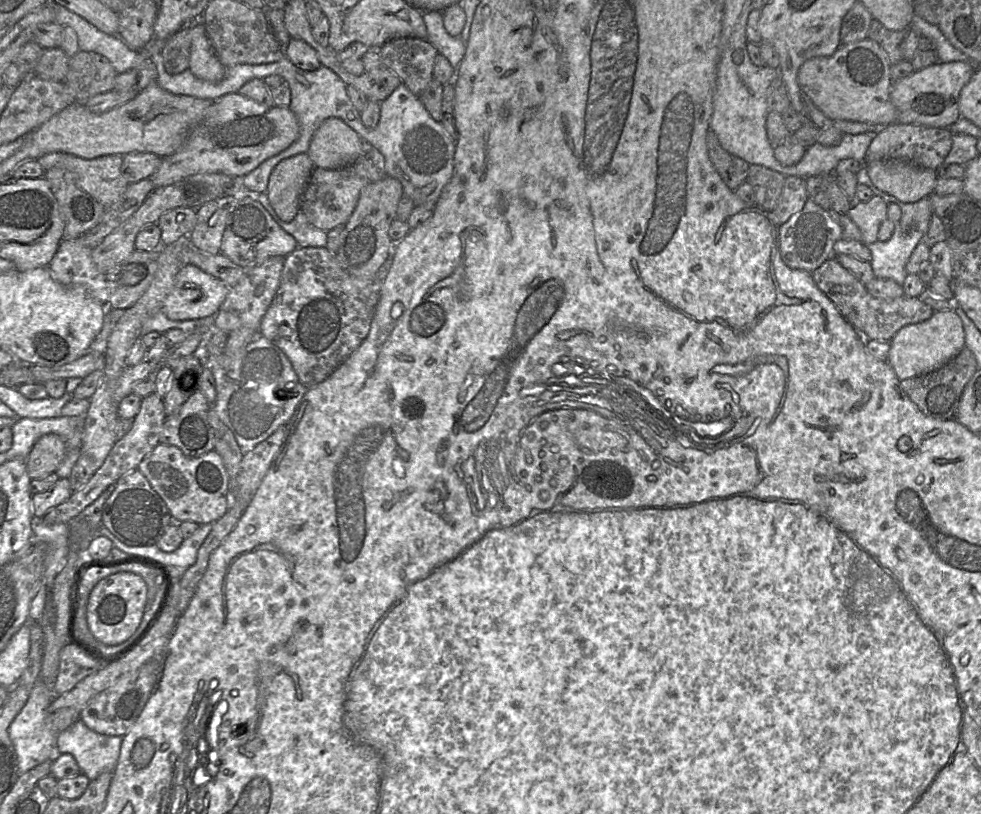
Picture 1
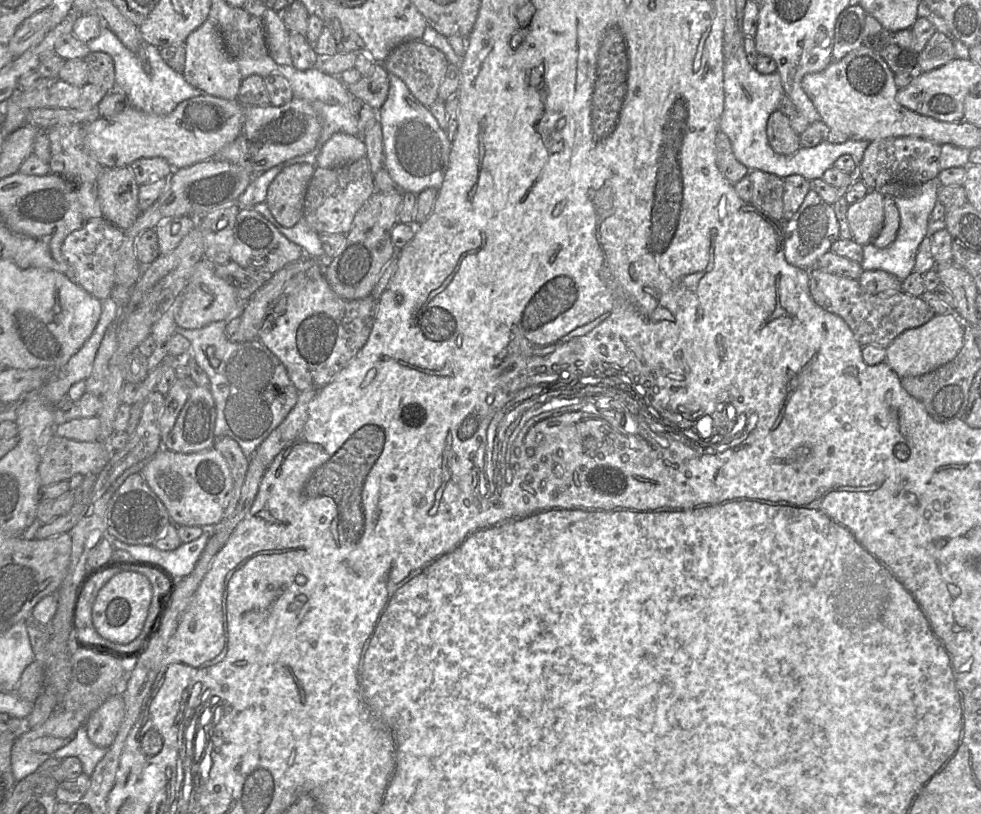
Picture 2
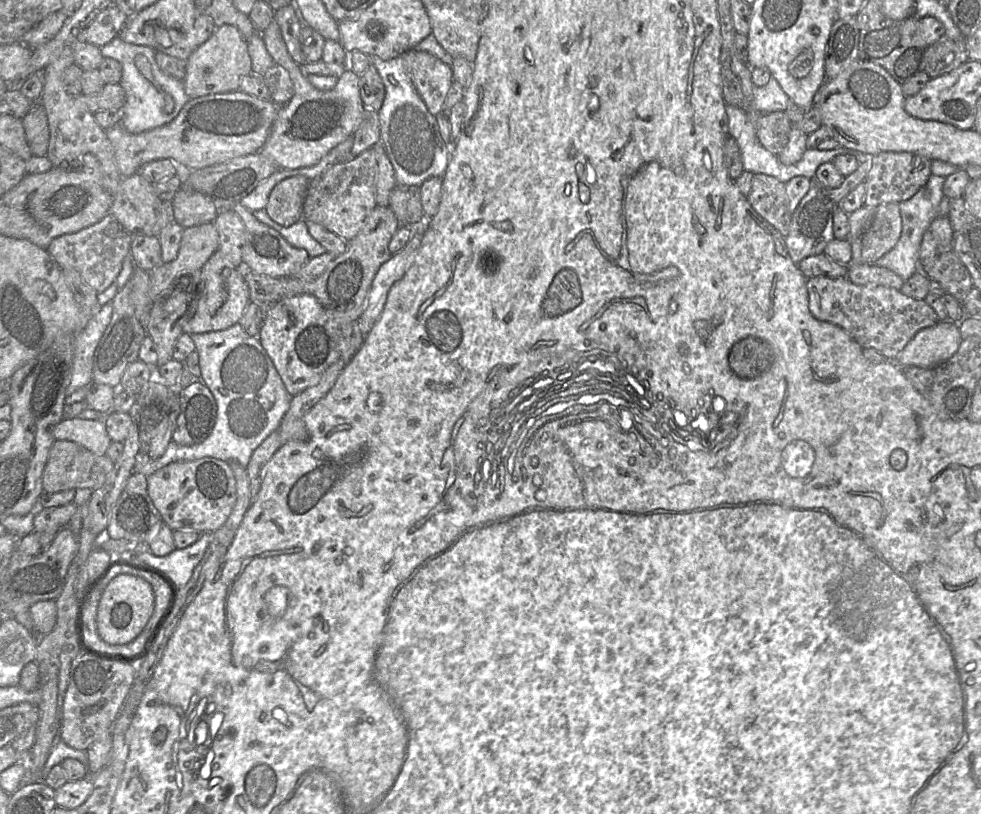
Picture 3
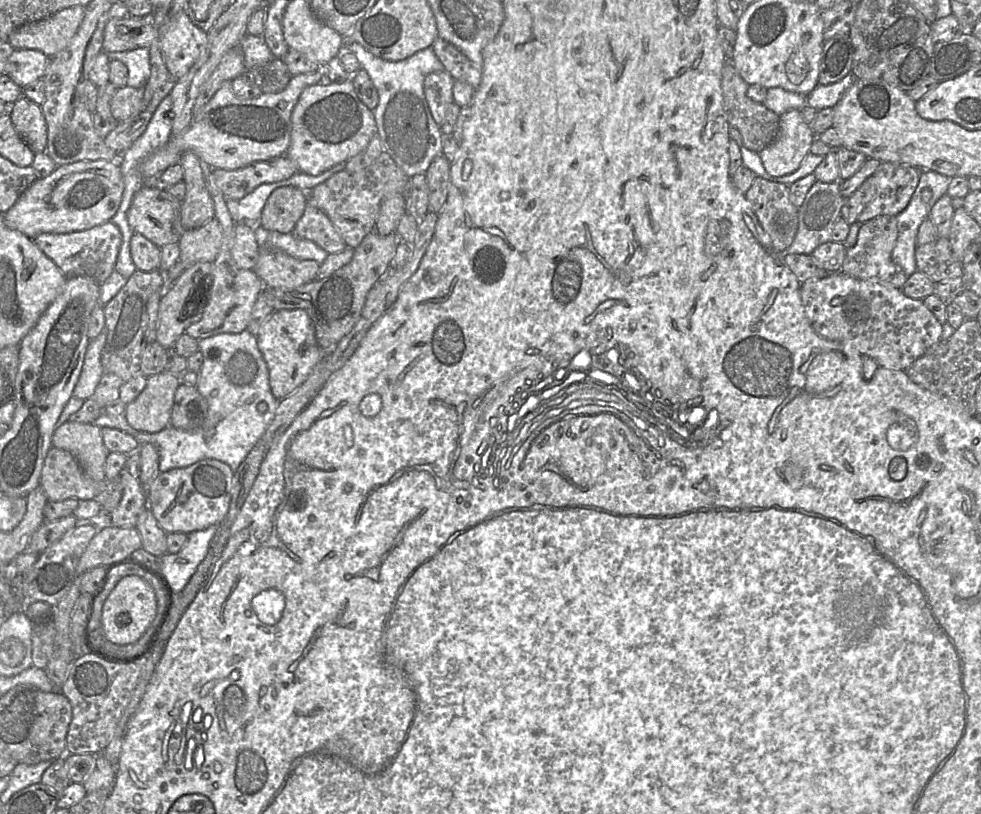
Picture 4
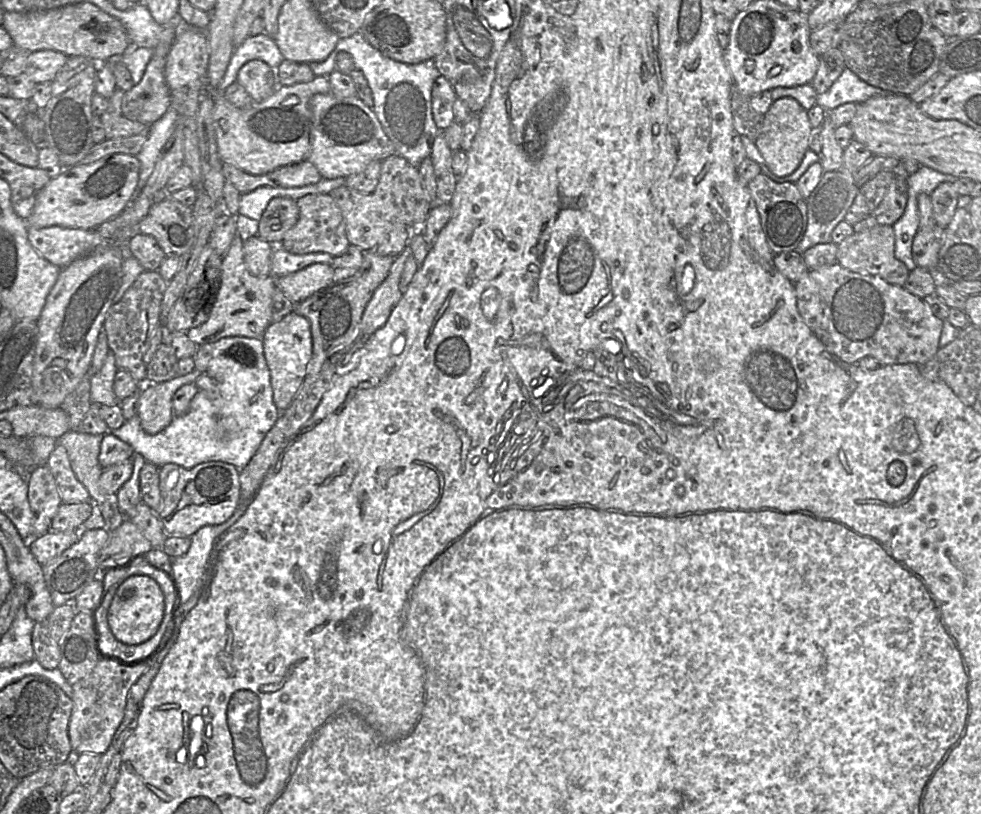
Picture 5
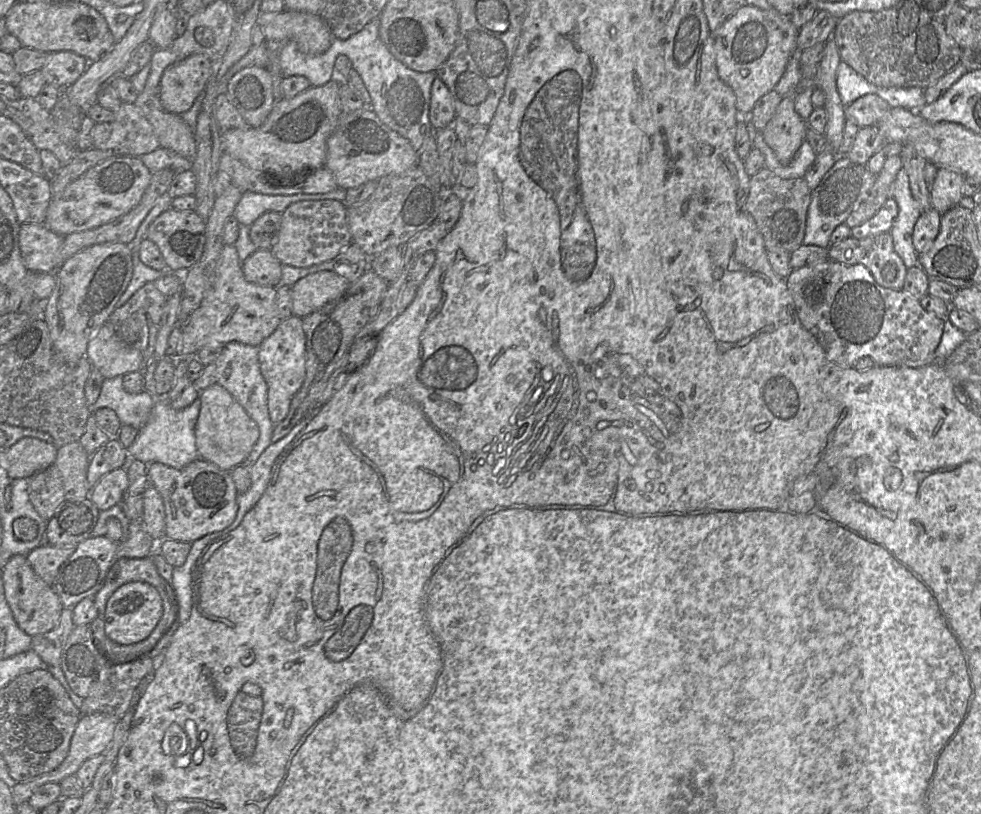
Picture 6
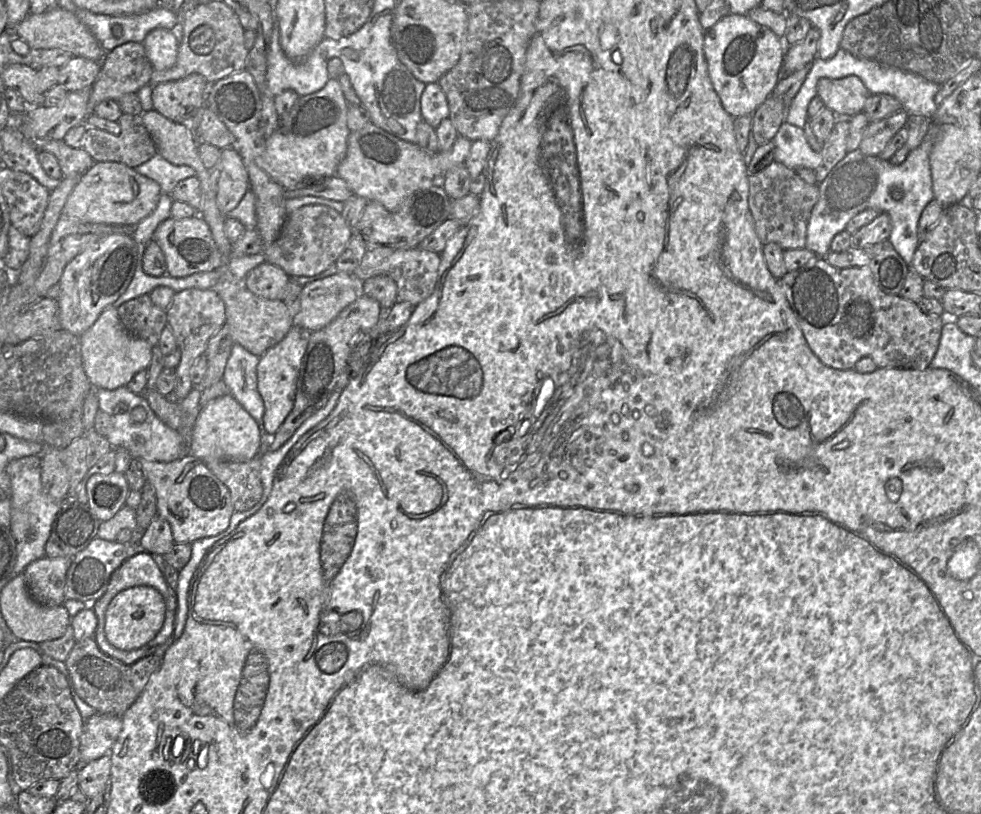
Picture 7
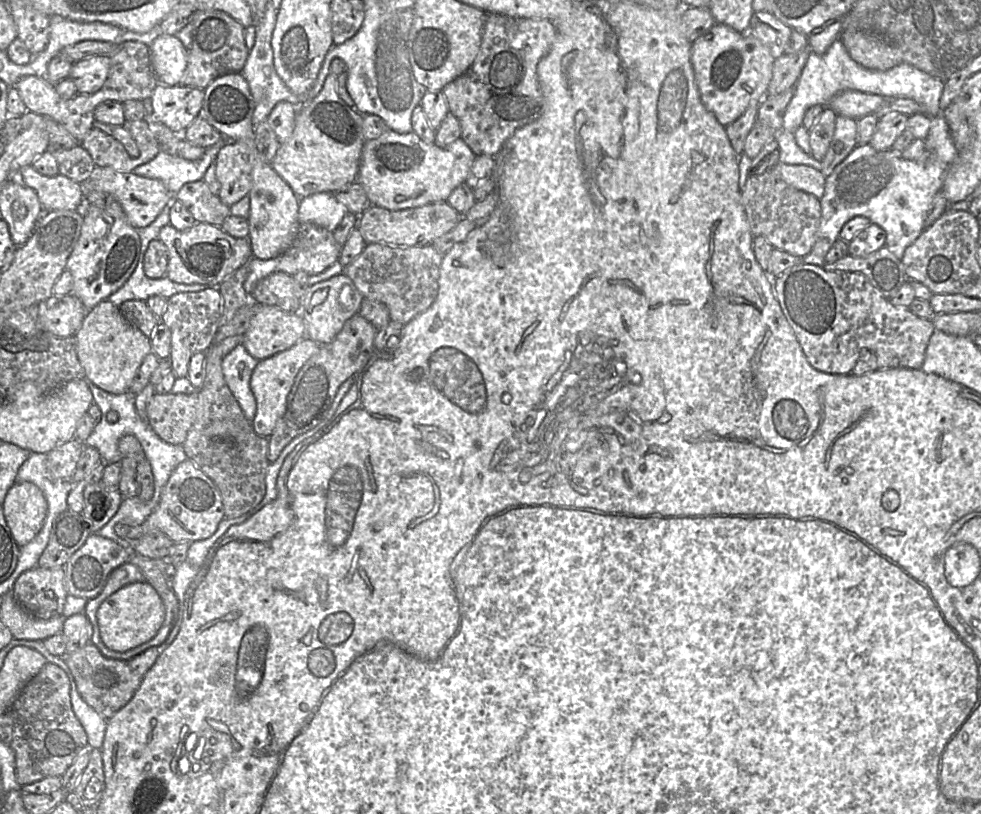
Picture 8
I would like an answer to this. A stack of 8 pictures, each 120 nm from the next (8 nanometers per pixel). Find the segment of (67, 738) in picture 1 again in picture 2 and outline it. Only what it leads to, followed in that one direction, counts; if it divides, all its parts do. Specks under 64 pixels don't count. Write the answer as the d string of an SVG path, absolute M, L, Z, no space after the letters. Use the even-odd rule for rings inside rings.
M79 727L73 739L57 749L52 756L59 760L70 756L77 757L81 761L83 773L91 777L106 753L106 748L98 747L91 742L85 727Z

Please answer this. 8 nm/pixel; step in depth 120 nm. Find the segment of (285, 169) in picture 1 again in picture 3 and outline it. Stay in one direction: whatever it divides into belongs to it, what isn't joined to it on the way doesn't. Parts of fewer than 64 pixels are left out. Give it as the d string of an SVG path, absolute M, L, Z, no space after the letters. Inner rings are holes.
M302 175L288 177L274 186L265 211L276 223L289 227L303 219L303 203L310 180Z

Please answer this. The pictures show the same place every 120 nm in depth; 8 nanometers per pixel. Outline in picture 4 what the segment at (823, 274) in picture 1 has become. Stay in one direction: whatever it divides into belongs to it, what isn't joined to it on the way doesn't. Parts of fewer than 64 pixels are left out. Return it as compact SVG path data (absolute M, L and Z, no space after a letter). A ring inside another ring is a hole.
M839 271L803 282L800 294L808 322L819 336L854 348L861 356L873 358L879 367L905 370L942 338L943 326L924 302L907 297L890 283L861 280Z

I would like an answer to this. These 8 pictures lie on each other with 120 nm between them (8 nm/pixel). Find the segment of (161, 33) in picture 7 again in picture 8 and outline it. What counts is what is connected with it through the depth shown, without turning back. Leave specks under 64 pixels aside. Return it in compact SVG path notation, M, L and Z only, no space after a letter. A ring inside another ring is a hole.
M161 34L150 45L151 64L159 83L180 85L187 67L188 51L174 35Z

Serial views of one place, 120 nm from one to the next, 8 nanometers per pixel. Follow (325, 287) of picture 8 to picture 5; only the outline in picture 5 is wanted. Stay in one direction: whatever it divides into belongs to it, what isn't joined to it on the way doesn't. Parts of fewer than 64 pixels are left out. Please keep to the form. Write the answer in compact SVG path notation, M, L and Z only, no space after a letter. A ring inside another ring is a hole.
M316 263L302 270L276 279L276 287L293 303L299 303L315 292L331 285L333 269L328 264Z

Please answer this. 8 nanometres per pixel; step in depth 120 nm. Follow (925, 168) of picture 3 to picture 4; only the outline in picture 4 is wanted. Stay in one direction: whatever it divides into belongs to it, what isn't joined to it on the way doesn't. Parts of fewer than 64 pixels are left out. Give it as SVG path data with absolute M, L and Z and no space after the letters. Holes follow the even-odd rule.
M881 162L872 175L876 194L858 216L865 223L880 215L897 216L909 204L922 169L896 162Z

